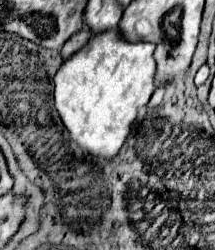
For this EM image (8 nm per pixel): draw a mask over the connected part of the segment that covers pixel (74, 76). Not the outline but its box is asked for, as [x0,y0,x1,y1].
[54,29,154,159]

